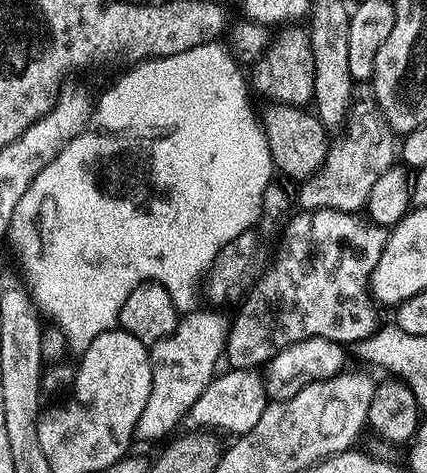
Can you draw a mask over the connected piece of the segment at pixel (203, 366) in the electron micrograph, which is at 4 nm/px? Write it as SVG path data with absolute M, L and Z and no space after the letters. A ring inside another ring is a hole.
M198 308L177 321L169 338L151 343L152 391L136 425L137 439L160 438L170 433L179 421L187 419L190 408L194 408L194 400L202 396L217 373L216 361L221 361L225 341L225 322Z

